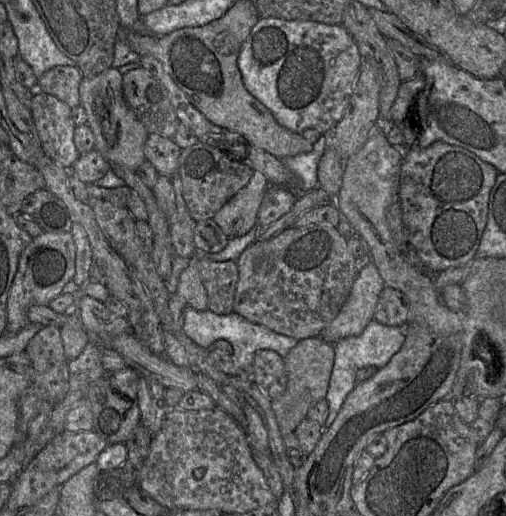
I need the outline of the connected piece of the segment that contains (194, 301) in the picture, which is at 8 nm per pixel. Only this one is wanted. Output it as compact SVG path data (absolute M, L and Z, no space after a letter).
M196 256L190 258L188 266L181 272L177 284L173 288L173 294L183 297L188 306L195 310L208 309L207 294Z

